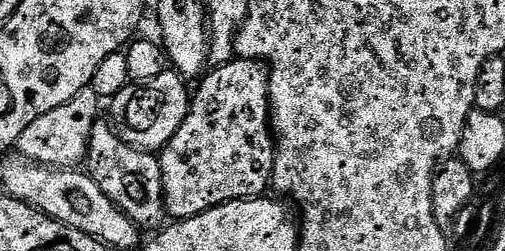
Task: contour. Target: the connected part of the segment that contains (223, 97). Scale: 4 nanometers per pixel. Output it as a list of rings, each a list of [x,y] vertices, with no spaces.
[[[233,58],[219,65],[203,77],[201,86],[194,92],[188,116],[174,134],[167,148],[159,153],[164,181],[164,205],[172,218],[197,216],[211,208],[228,204],[231,200],[250,200],[265,195],[272,183],[276,161],[276,146],[270,131],[270,76],[263,72],[255,60]]]

